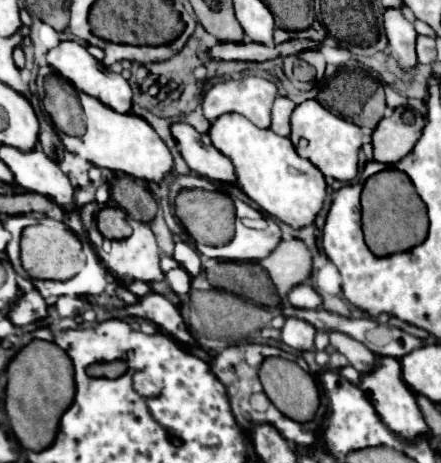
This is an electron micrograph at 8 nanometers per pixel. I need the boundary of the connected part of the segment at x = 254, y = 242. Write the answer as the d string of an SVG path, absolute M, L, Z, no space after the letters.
M237 199L237 229L231 243L223 247L211 247L211 245L197 245L199 253L205 257L215 257L223 261L261 261L265 259L279 243L281 243L281 229L279 225L267 217L265 229L251 229L243 225L243 217L257 217L263 219L263 213L247 205L245 201Z

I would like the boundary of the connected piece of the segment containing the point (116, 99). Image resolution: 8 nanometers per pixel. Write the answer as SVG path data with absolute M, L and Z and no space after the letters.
M63 41L63 43L59 43L55 49L51 49L47 53L47 63L49 63L49 67L53 71L57 71L67 81L71 81L77 91L83 91L83 93L99 99L105 107L109 107L109 109L113 109L117 113L129 113L131 111L133 91L131 91L127 79L123 79L123 75L119 75L119 73L105 71L101 67L101 63L83 45L73 43L73 41Z

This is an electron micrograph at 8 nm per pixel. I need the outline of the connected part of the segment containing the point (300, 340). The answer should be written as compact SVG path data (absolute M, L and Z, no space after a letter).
M287 317L285 327L281 329L281 339L285 345L297 349L297 351L311 351L313 349L313 339L315 339L317 329L297 317Z

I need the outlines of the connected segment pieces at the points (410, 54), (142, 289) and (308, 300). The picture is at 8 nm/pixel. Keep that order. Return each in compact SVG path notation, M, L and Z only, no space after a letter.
M399 9L385 11L385 35L387 35L387 49L397 57L397 63L403 71L411 71L417 65L415 41L417 31L413 25L401 15Z
M123 279L123 285L133 293L133 295L137 295L137 297L143 297L145 293L149 293L151 289L149 289L149 285L147 283L143 283L143 281L137 281L137 279L133 279L133 281L127 281L127 279Z
M301 283L299 287L293 287L289 293L289 303L297 309L319 309L323 299L321 295L307 283Z

